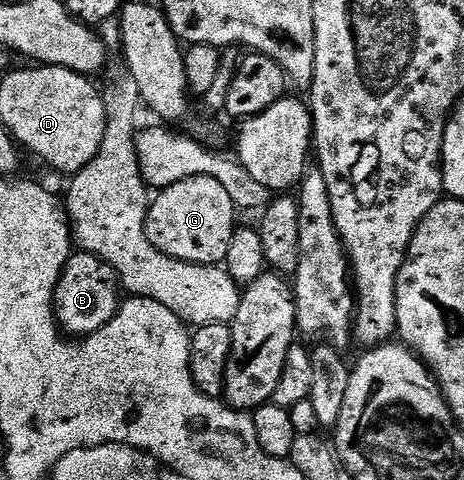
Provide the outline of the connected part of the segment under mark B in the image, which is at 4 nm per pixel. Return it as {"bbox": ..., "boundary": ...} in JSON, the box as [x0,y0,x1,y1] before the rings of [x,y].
{"bbox":[54,252,122,339],"boundary":[[[73,252],[56,282],[54,308],[61,330],[76,339],[88,337],[89,334],[101,329],[116,314],[121,304],[122,293],[118,288],[116,272],[93,253]]]}

